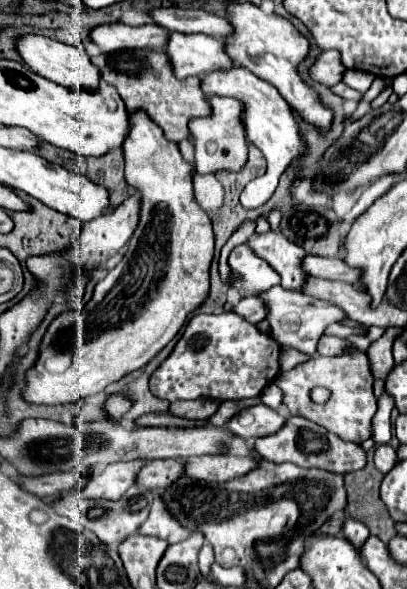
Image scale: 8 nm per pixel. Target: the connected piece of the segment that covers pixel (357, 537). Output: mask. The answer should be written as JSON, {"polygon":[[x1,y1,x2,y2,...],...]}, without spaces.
{"polygon":[[343,518,343,536,359,550,361,544,367,540,369,530,367,526,363,526,363,522,355,522,353,518]]}

